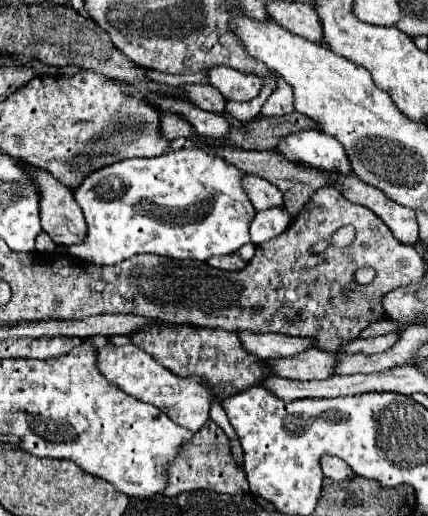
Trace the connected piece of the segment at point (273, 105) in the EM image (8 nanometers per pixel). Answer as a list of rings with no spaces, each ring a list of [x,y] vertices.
[[[278,78],[276,90],[270,94],[266,104],[262,106],[262,116],[284,116],[288,112],[294,112],[294,92],[290,84]]]

